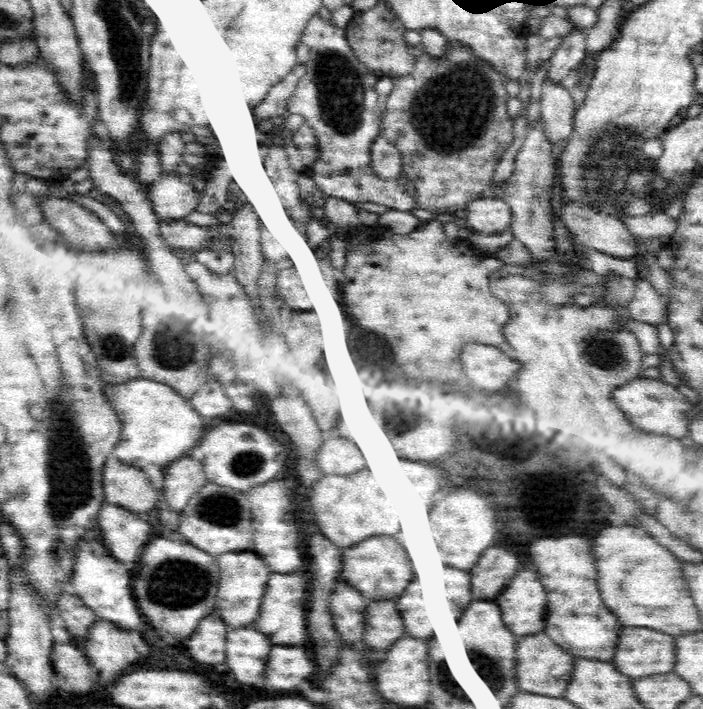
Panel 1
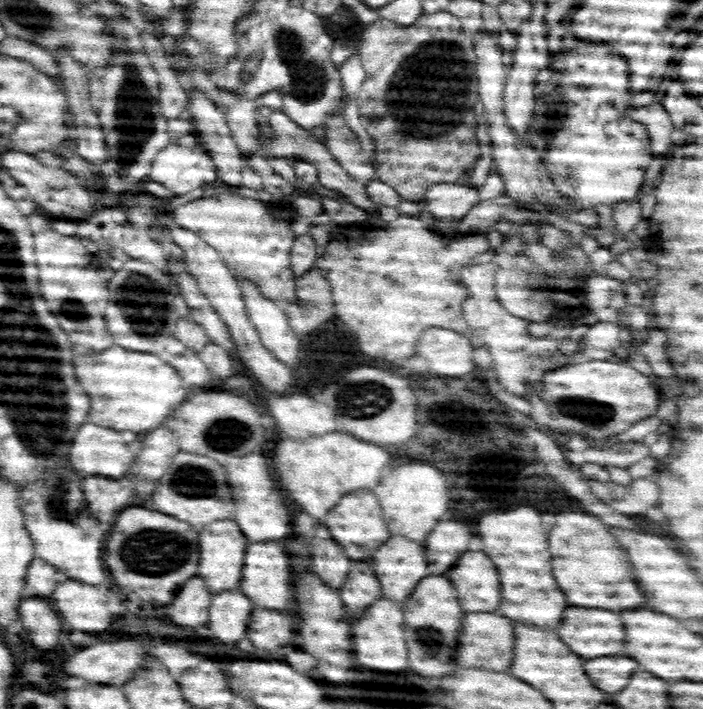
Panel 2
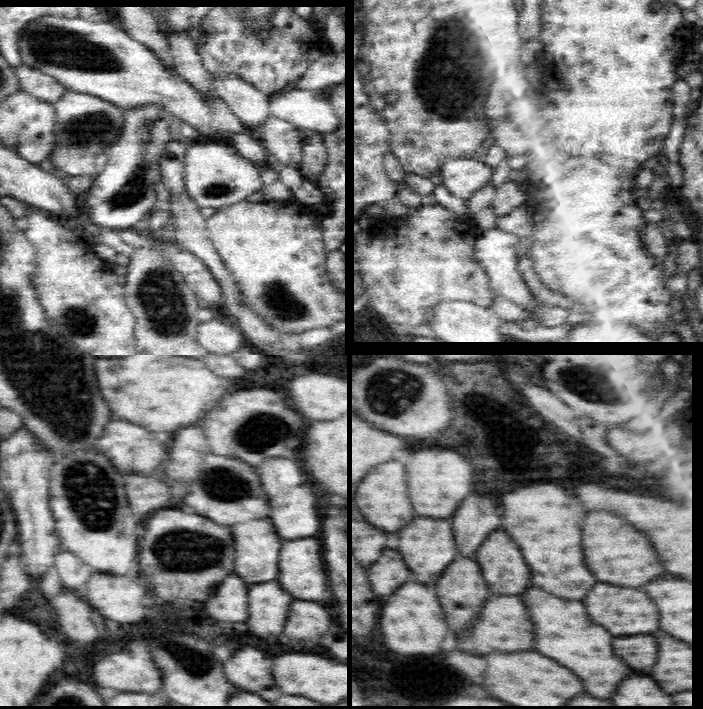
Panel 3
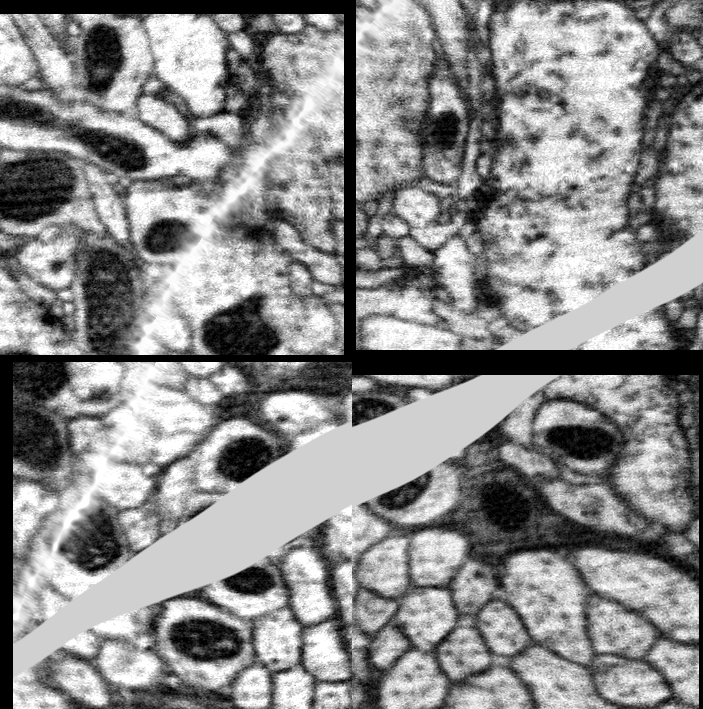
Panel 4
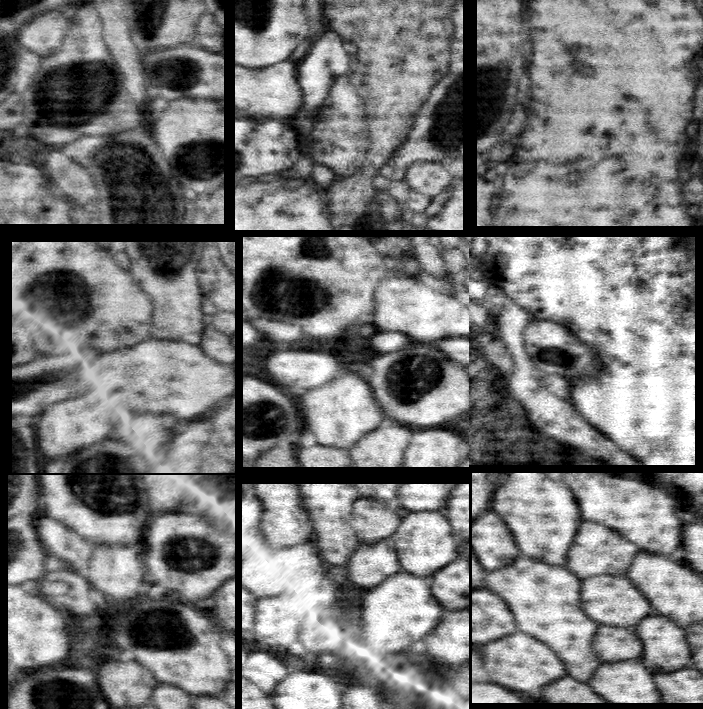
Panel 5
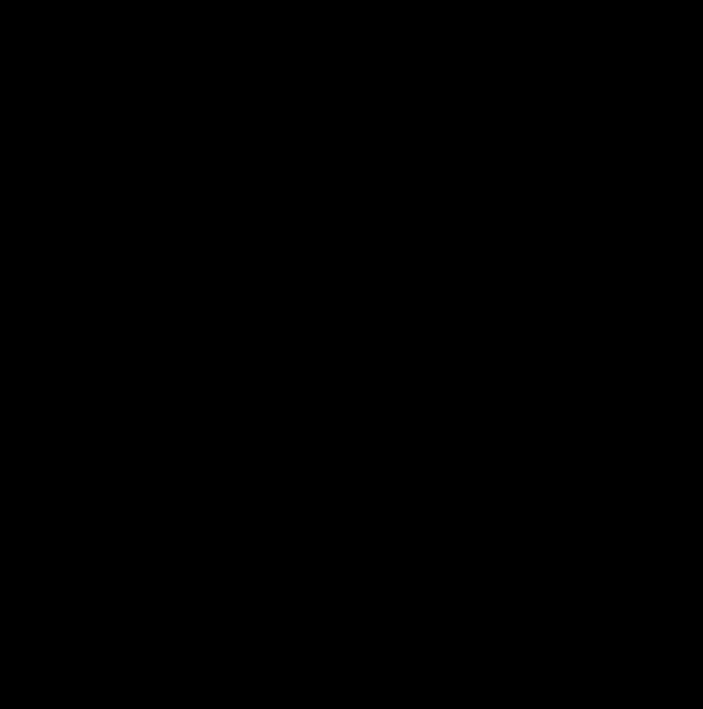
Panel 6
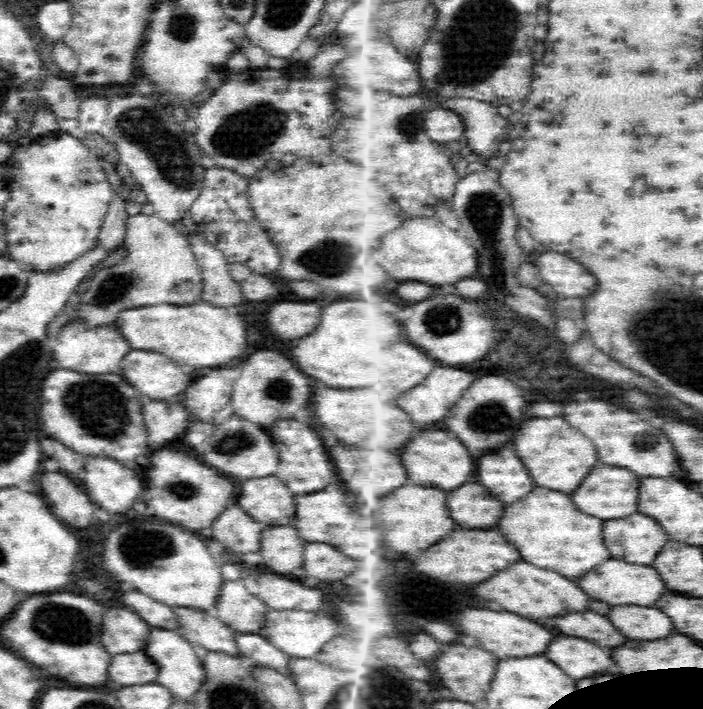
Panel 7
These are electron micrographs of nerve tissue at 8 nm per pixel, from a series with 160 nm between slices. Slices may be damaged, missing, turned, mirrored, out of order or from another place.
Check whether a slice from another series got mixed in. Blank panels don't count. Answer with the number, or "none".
none

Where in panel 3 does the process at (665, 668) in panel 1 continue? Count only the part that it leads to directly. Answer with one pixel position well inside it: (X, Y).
(625, 611)

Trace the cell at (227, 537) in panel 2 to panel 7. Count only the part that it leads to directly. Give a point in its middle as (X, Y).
(267, 500)

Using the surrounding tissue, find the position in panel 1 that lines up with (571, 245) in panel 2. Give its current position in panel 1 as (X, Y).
(592, 267)

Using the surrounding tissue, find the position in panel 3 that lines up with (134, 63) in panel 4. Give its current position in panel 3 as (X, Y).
(199, 20)

